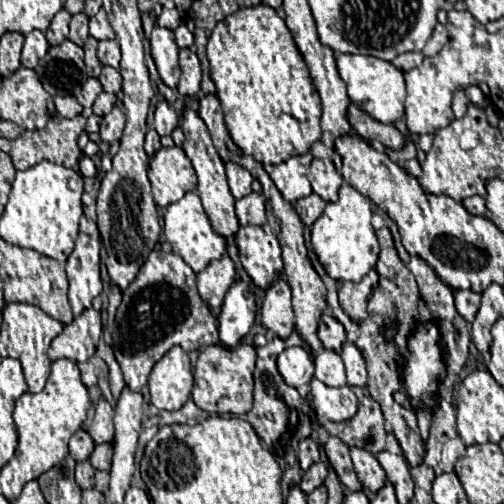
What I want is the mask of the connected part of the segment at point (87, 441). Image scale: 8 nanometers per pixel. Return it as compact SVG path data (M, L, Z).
M78 430L72 438L70 438L70 456L80 462L80 460L88 460L92 450L94 450L94 440L86 430Z

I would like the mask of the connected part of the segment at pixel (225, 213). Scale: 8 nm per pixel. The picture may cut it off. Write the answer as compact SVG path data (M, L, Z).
M186 108L180 128L184 130L184 138L186 138L182 148L184 148L186 156L190 158L192 166L194 166L194 170L198 174L198 196L200 196L200 200L204 204L208 220L210 220L210 224L212 224L216 234L220 234L226 240L234 240L234 236L236 236L236 232L240 228L238 218L234 214L234 196L228 190L228 182L226 182L226 174L224 174L224 162L220 160L220 156L218 156L218 152L216 152L216 148L214 148L214 144L210 140L206 124L202 122L202 118L194 110Z

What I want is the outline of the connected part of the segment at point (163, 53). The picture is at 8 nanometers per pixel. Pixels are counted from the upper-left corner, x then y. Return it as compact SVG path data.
M156 26L150 36L150 46L152 46L152 58L156 62L160 78L164 80L166 86L176 88L180 78L180 66L178 66L178 46L174 42L172 30Z

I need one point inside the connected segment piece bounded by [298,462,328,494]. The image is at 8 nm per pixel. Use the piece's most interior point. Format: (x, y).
(313, 477)

